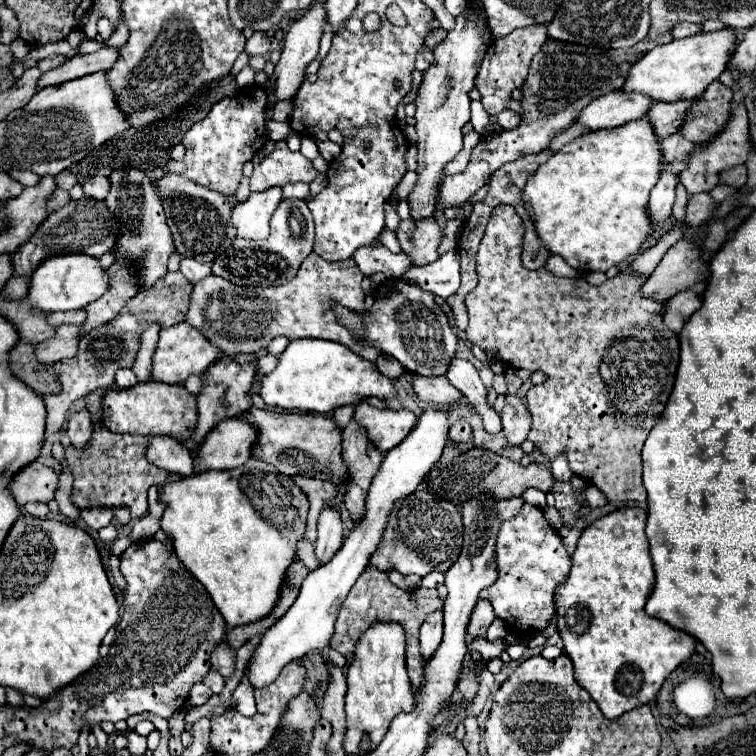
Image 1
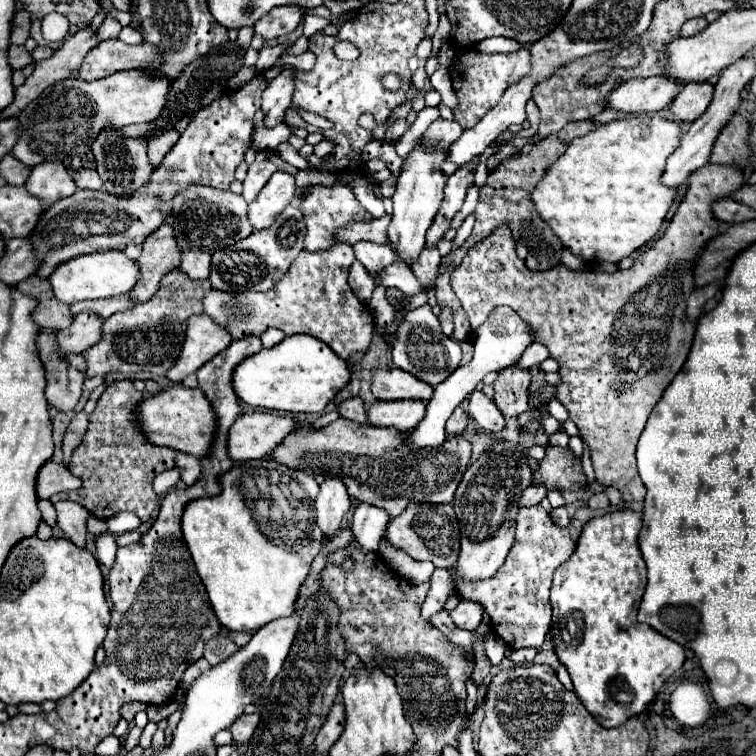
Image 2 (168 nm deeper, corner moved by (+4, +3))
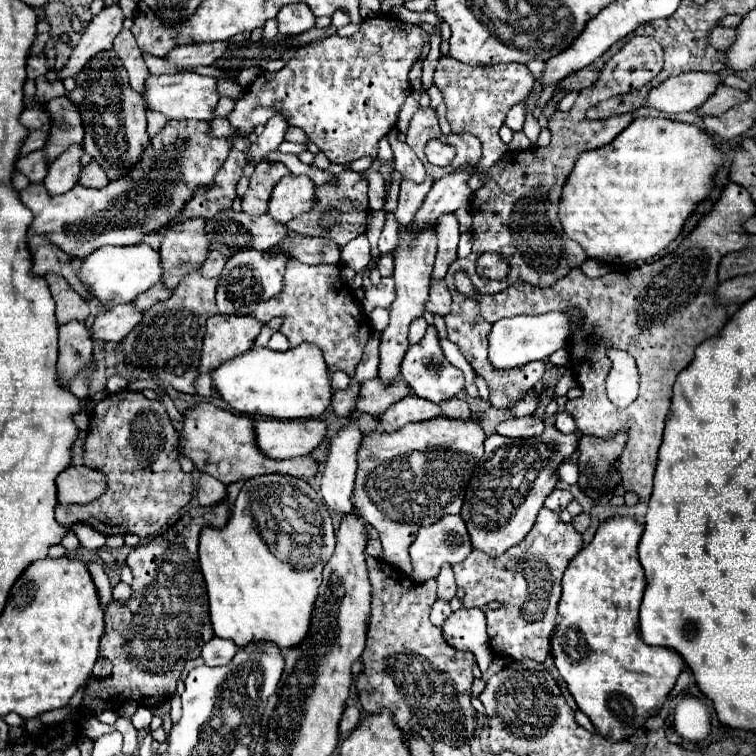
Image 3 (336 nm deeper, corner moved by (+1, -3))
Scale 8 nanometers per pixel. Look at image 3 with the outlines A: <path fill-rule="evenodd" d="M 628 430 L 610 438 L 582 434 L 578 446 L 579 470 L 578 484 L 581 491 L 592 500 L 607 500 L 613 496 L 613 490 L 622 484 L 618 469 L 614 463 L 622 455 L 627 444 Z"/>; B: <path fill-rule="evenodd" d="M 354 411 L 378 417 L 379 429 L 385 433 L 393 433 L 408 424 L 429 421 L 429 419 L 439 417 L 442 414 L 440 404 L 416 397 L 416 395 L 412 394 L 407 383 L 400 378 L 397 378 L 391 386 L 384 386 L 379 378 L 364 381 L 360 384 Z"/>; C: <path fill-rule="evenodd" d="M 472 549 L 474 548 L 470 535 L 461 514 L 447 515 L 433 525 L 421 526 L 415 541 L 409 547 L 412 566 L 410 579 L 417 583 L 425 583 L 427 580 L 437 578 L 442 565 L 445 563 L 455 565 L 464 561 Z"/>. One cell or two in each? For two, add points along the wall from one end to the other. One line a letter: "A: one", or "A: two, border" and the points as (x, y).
A: one
B: two, border (411, 394), (406, 394), (377, 416)
C: one

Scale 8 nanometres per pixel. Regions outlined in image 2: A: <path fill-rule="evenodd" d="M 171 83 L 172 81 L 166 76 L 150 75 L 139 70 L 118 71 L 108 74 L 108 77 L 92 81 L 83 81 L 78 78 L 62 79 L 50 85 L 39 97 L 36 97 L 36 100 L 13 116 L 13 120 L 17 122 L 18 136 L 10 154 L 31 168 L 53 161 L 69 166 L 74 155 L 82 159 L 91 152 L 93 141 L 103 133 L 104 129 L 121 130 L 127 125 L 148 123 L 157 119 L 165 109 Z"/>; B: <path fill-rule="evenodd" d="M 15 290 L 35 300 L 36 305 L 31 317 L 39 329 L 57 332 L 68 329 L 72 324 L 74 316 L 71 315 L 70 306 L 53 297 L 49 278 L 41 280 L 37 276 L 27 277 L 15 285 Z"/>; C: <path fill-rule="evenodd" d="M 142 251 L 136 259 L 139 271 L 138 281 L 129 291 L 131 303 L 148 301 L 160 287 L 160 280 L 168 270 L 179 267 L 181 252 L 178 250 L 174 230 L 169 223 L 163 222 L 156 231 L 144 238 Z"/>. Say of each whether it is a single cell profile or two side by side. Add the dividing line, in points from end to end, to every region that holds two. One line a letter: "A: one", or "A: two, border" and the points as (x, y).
A: one
B: one
C: one

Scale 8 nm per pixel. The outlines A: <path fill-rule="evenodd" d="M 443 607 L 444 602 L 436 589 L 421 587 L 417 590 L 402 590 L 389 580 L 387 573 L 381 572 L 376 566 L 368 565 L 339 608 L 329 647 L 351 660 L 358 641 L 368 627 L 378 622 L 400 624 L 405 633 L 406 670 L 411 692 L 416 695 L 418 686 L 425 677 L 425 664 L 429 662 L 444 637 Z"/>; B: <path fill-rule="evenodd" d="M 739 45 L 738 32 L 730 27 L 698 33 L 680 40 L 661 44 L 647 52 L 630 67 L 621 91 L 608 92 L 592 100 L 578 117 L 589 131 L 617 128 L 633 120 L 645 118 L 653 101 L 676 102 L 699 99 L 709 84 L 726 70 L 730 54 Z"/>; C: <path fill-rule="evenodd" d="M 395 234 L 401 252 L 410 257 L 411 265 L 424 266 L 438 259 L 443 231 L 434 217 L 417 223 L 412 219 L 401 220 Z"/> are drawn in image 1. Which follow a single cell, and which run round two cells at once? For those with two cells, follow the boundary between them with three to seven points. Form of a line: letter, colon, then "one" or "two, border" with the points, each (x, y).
A: two, border (441, 610), (432, 610), (425, 617), (418, 631), (419, 650), (428, 659)
B: two, border (621, 91), (647, 94), (653, 100)
C: one

